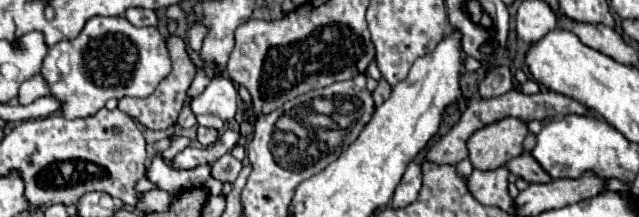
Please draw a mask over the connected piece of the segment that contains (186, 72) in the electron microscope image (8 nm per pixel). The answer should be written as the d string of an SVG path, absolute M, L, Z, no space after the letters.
M169 36L167 40L167 50L171 54L171 60L173 60L173 70L169 72L167 78L161 80L161 84L157 86L157 90L147 96L147 98L121 98L119 100L119 110L129 114L131 118L139 120L145 128L149 130L165 130L169 126L173 126L177 122L177 116L185 104L185 98L187 98L187 88L191 84L191 80L195 78L195 66L187 54L187 44L177 38L177 36Z

